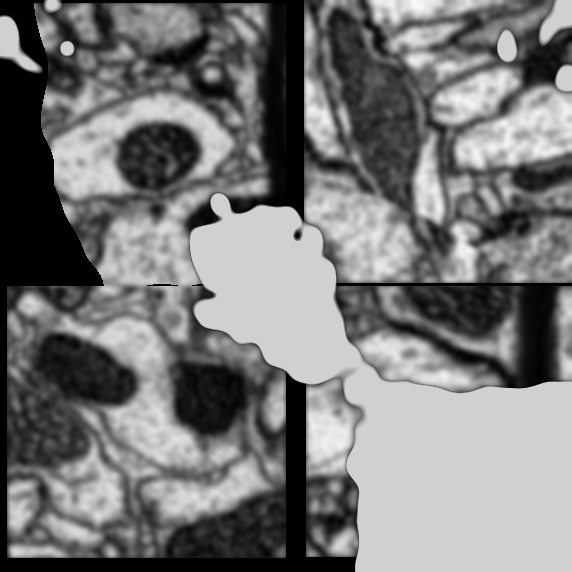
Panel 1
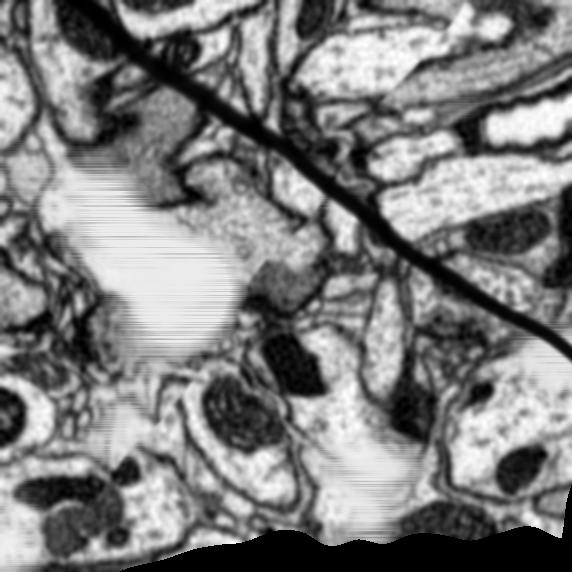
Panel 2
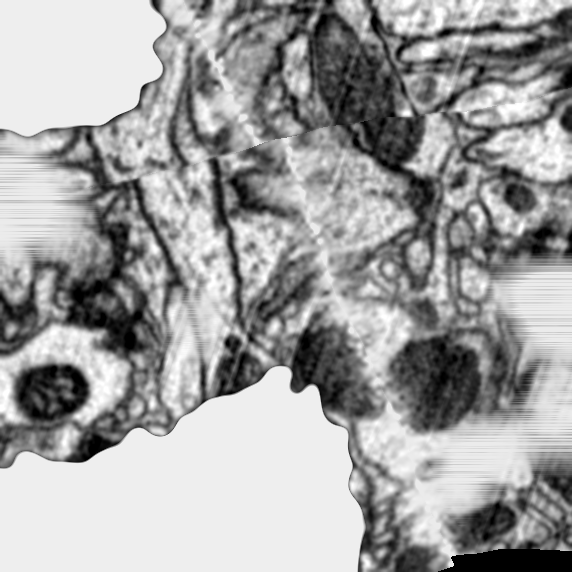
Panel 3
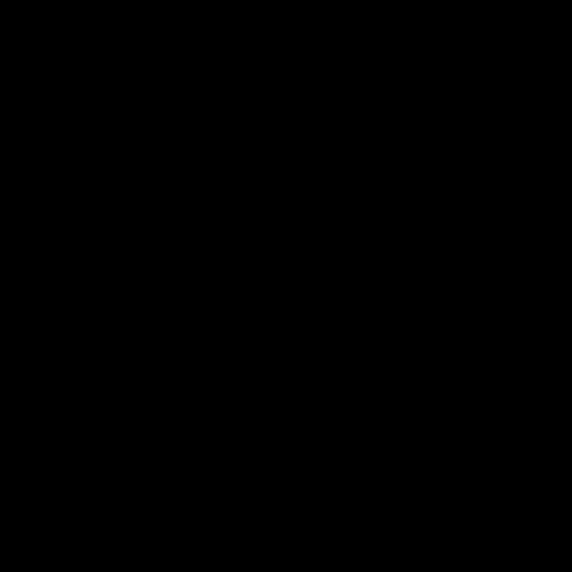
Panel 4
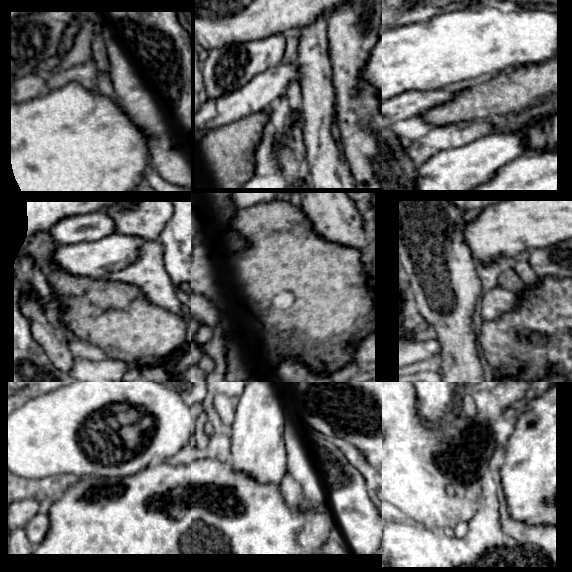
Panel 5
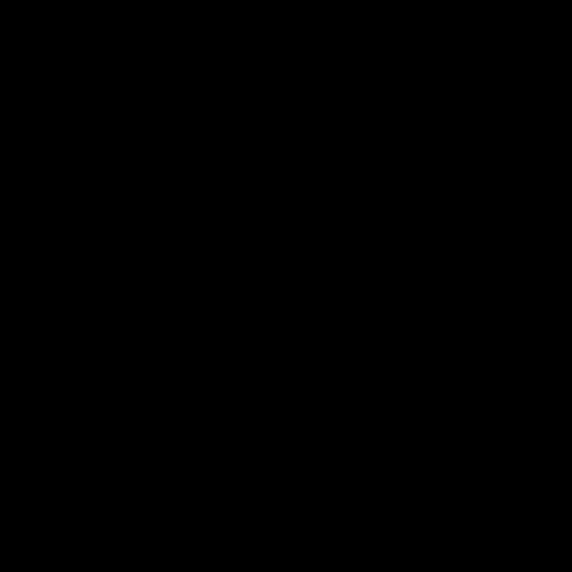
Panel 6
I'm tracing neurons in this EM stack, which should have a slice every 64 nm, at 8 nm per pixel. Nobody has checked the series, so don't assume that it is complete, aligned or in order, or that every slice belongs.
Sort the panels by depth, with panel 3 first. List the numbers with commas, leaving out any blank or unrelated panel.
3, 1, 5, 2

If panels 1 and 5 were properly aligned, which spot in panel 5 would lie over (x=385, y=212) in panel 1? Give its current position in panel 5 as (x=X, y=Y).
(x=359, y=260)

